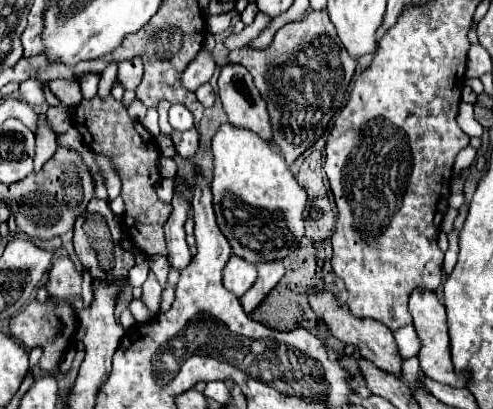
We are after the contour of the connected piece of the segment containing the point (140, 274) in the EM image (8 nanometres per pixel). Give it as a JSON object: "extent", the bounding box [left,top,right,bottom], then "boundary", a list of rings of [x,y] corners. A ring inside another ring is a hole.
{"extent":[128,264,148,286],"boundary":[[[140,264],[140,266],[134,266],[132,270],[130,270],[130,274],[128,274],[128,282],[132,284],[132,286],[142,286],[144,284],[144,280],[146,280],[146,276],[148,276],[148,264]]]}

